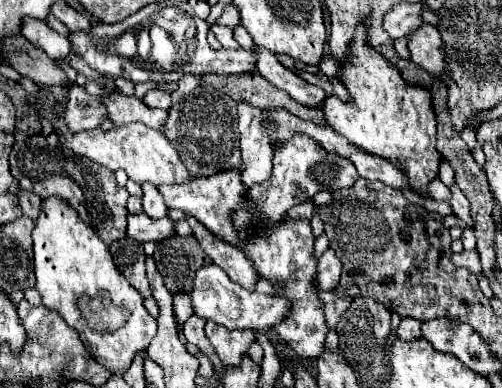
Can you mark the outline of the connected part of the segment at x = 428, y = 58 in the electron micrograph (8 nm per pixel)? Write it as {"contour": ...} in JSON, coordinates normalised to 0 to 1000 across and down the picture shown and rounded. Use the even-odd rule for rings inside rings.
{"contour":[[[841,59],[809,101],[813,101],[813,131],[821,162],[837,168],[861,193],[884,188],[884,131],[876,111],[876,85],[869,80],[865,64]]]}

